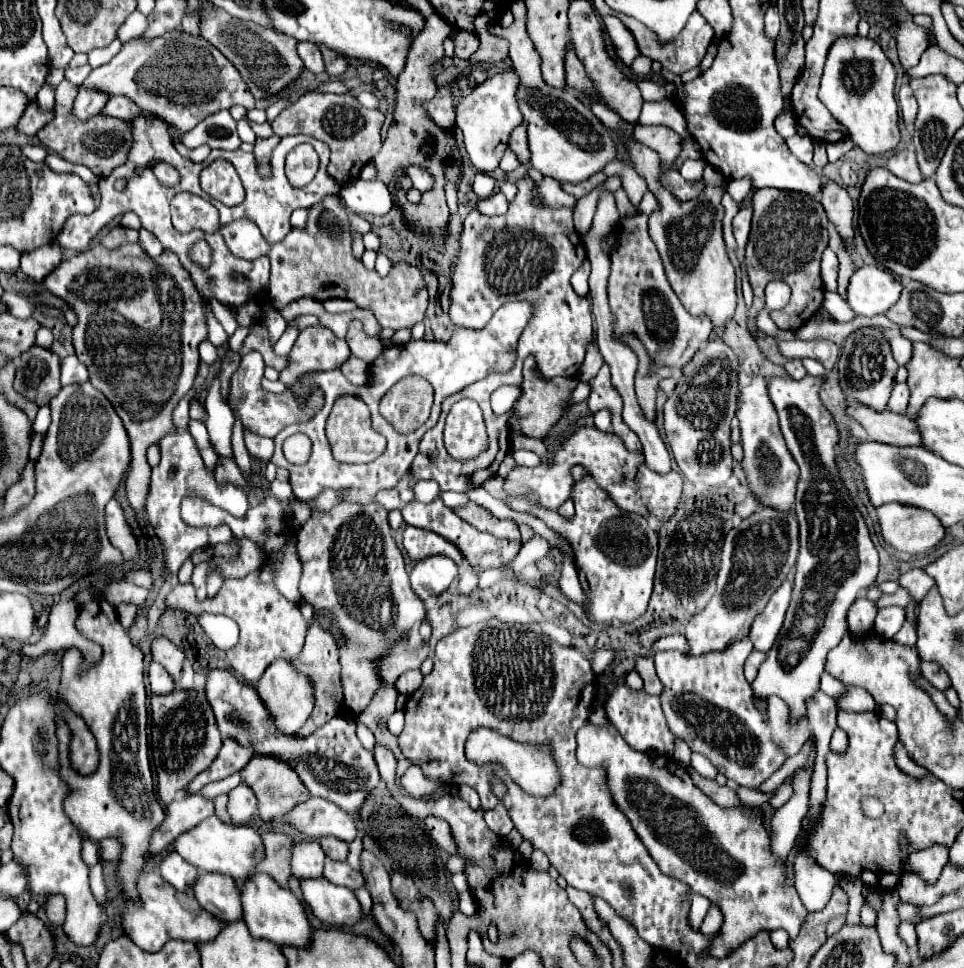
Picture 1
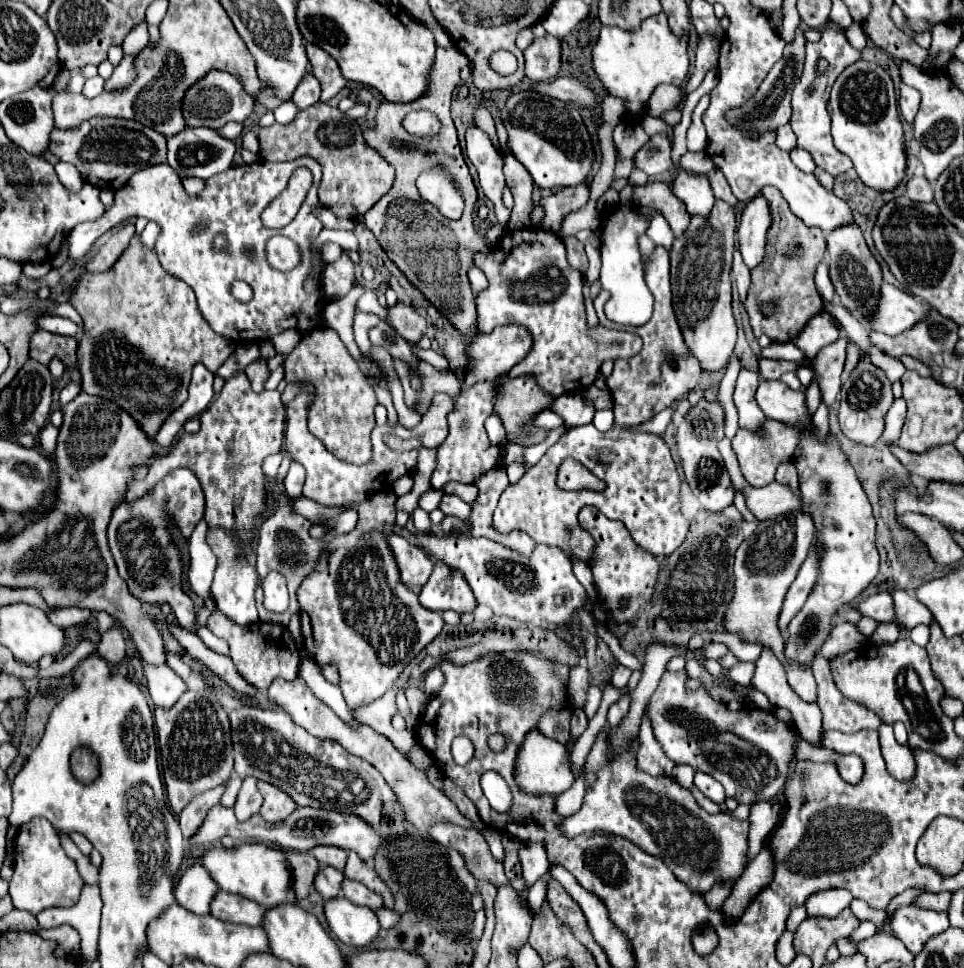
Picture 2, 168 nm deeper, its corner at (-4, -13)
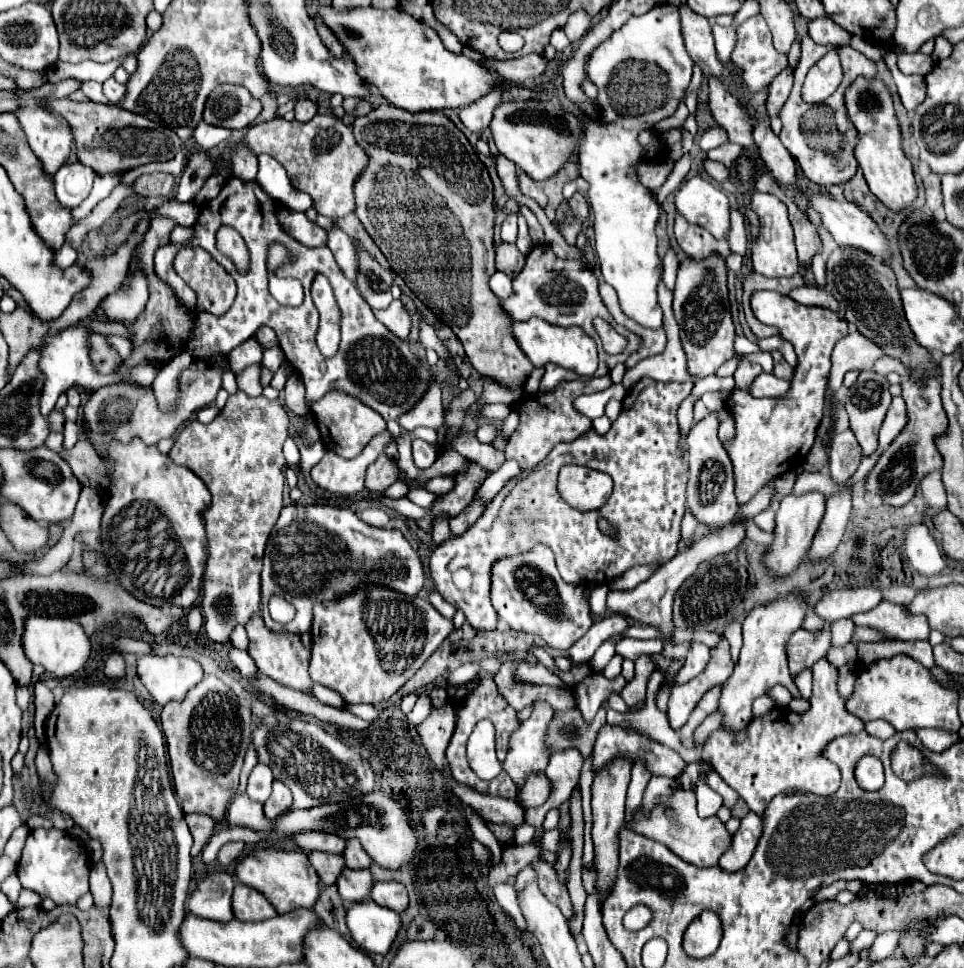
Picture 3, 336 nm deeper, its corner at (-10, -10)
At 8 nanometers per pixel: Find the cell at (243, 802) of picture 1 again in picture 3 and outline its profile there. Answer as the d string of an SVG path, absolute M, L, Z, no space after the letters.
M258 763L258 765L252 769L250 779L248 779L248 797L250 797L252 801L264 803L264 801L270 797L272 779L274 779L274 777L272 777L268 765Z

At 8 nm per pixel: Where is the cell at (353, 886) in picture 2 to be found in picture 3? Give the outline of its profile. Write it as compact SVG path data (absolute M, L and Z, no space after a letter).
M374 881L372 891L370 891L370 899L382 907L394 909L396 913L402 913L408 907L406 889L394 881Z

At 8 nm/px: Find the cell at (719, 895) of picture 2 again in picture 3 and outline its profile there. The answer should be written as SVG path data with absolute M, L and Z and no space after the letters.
M752 811L742 819L742 825L734 835L734 849L730 849L730 853L724 853L724 857L720 857L720 867L724 871L734 873L748 865L762 837L762 829L764 829L762 823L764 823L764 817Z

